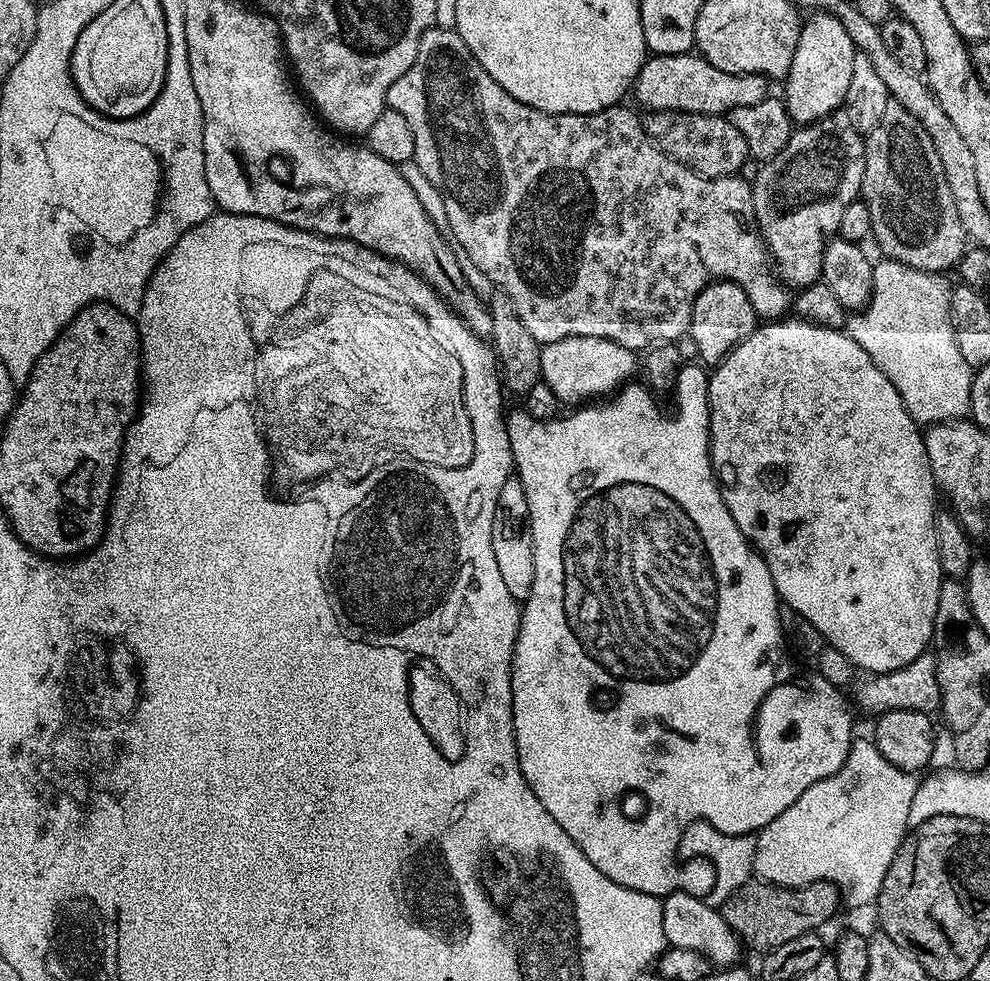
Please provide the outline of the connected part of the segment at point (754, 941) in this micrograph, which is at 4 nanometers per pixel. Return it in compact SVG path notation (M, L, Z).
M759 878L738 886L738 890L723 897L724 905L718 910L726 918L730 930L734 930L745 945L757 948L760 954L773 952L778 946L798 938L798 934L816 932L836 912L836 903L842 897L833 885L822 882L807 884L804 888L779 888L777 884L766 884Z

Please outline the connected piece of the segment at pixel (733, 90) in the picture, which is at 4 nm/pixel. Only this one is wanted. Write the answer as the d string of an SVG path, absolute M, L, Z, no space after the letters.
M692 52L681 56L649 55L636 75L634 96L648 112L693 112L723 116L738 106L754 106L769 99L770 81L758 74L726 74L718 66L710 66L704 57Z

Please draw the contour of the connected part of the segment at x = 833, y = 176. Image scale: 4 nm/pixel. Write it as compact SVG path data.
M837 110L815 120L813 124L797 127L786 146L782 146L782 150L774 154L774 158L763 161L757 167L760 169L757 170L756 177L751 177L756 226L760 229L760 236L764 239L764 246L768 249L776 275L793 289L799 290L821 279L826 243L824 232L839 233L846 206L850 206L850 202L860 196L865 143L865 137L854 126L847 110Z

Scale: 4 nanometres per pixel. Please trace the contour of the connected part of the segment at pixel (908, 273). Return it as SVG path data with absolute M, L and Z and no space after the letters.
M880 258L879 261L877 259L872 270L872 297L870 297L868 303L863 308L859 309L855 314L849 315L846 325L848 336L854 338L854 342L858 342L858 346L862 346L862 350L866 350L866 354L870 354L870 358L874 358L878 370L882 370L882 374L886 374L886 378L890 378L890 382L894 382L894 390L898 390L898 394L902 398L902 402L906 406L910 418L914 418L916 423L921 426L943 424L946 420L962 420L972 410L970 406L970 390L972 389L974 370L966 362L966 358L962 358L962 350L958 350L958 346L956 345L956 335L952 329L950 309L948 307L952 294L950 284L947 284L944 279L945 277L938 272L923 272L917 268L906 266L897 260Z

